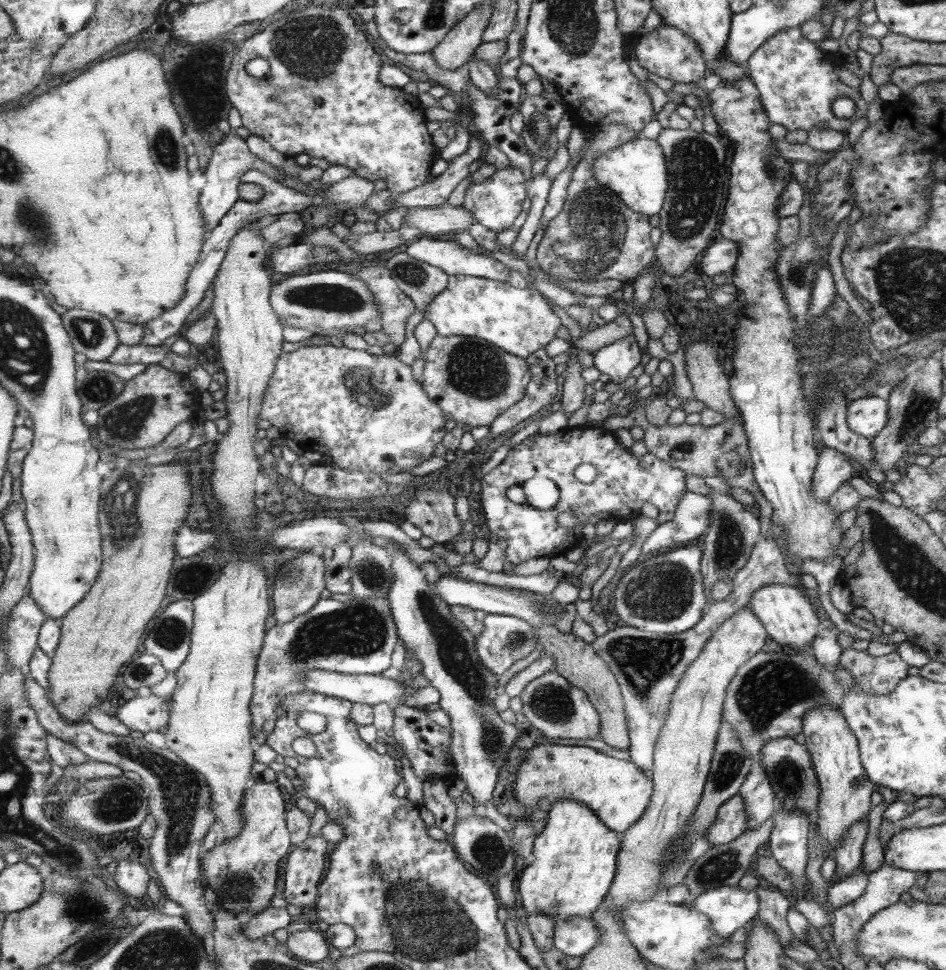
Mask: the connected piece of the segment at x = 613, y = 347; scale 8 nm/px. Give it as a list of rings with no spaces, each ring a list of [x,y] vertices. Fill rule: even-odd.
[[[624,336],[593,354],[594,368],[598,368],[602,374],[608,374],[611,382],[624,382],[630,376],[630,372],[640,364],[642,350],[636,342],[632,342],[628,354],[628,337]]]

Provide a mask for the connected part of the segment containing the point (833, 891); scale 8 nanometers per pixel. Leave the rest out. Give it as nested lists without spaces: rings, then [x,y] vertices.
[[[861,870],[840,881],[831,882],[831,888],[827,892],[827,906],[838,909],[855,902],[864,893],[866,885],[868,874]]]

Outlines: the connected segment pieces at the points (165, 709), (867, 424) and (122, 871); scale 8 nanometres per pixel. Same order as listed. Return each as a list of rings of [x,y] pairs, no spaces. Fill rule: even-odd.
[[[151,694],[147,697],[135,696],[130,699],[116,714],[118,720],[128,726],[129,730],[143,733],[150,730],[158,731],[171,720],[171,698],[160,698],[158,694]]]
[[[877,395],[853,400],[847,405],[848,427],[859,436],[874,439],[890,421],[890,404]]]
[[[120,860],[111,876],[111,880],[122,893],[137,902],[147,898],[150,879],[146,867],[134,860]]]

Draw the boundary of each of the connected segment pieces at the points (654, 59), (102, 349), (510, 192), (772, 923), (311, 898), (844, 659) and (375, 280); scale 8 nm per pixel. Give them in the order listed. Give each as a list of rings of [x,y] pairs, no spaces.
[[[662,24],[656,30],[646,30],[642,27],[632,34],[624,34],[624,41],[628,41],[628,48],[634,48],[636,61],[651,74],[668,79],[674,84],[695,84],[707,77],[707,60],[700,44],[694,38],[688,38],[680,28]]]
[[[68,309],[62,319],[74,350],[90,360],[104,361],[121,343],[113,322],[97,312]]]
[[[510,166],[495,170],[490,177],[476,183],[470,183],[462,202],[462,207],[472,212],[474,223],[486,226],[493,232],[509,230],[518,214],[522,212],[522,203],[527,197],[527,176],[519,167]]]
[[[758,885],[755,892],[759,900],[757,917],[761,922],[768,924],[768,927],[776,931],[776,935],[785,950],[793,936],[786,921],[786,914],[791,906],[790,900],[786,899],[786,896],[780,890],[772,887],[763,888]]]
[[[322,833],[309,836],[288,854],[284,868],[284,899],[297,907],[313,910],[318,899],[318,886],[328,866],[328,840]]]
[[[846,648],[842,651],[839,664],[852,675],[854,685],[874,695],[894,692],[896,685],[910,675],[909,664],[897,651],[874,657],[867,650]]]
[[[380,262],[376,264],[370,264],[370,266],[362,266],[352,272],[352,276],[356,280],[362,280],[366,282],[368,290],[374,294],[376,298],[376,306],[380,310],[380,320],[382,323],[382,329],[370,332],[366,331],[364,338],[368,344],[372,346],[384,346],[384,344],[396,344],[399,346],[406,340],[406,322],[415,312],[415,302],[399,287],[395,281],[394,275],[388,267]]]

